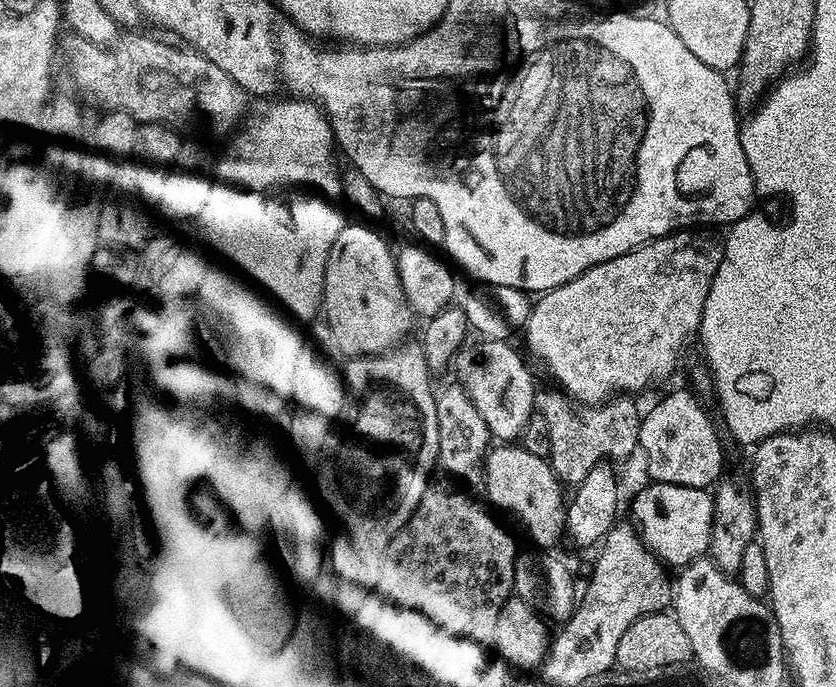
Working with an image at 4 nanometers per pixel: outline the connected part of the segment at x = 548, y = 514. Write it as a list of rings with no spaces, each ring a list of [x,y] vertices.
[[[525,446],[493,447],[486,460],[490,482],[500,500],[528,527],[528,532],[540,544],[552,544],[556,540],[556,508],[565,507],[560,493],[562,481],[551,463],[541,453],[531,452]]]

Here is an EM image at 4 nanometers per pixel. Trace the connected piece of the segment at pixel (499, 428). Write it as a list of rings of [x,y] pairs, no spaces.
[[[507,339],[485,340],[481,348],[469,347],[459,357],[460,376],[468,383],[469,395],[478,405],[479,415],[488,418],[486,422],[490,432],[495,437],[501,436],[504,439],[501,441],[516,442],[525,435],[528,423],[538,412],[536,376],[528,369],[527,362],[520,357],[519,350],[507,344]]]

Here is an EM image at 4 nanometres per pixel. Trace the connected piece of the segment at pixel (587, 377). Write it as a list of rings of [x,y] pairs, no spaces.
[[[677,230],[668,236],[660,236],[649,244],[644,244],[632,252],[622,254],[618,258],[610,258],[610,262],[602,262],[590,270],[586,270],[578,278],[566,282],[562,286],[552,288],[543,293],[533,303],[526,325],[528,332],[528,348],[548,367],[548,372],[557,380],[559,387],[574,400],[583,404],[603,404],[621,394],[637,394],[651,384],[660,384],[680,364],[684,351],[691,340],[697,339],[700,330],[700,319],[706,306],[706,294],[710,294],[710,286],[714,282],[714,274],[718,274],[718,266],[724,257],[724,245],[719,239],[707,236],[704,230]]]

